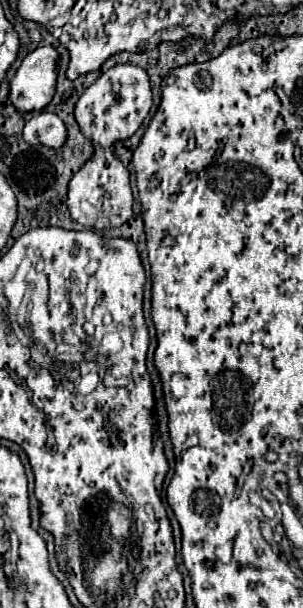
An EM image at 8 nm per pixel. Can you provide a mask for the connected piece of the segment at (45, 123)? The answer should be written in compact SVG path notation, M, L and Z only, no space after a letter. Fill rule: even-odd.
M41 112L25 124L23 138L29 144L43 144L47 148L57 150L67 142L67 128L57 114Z

